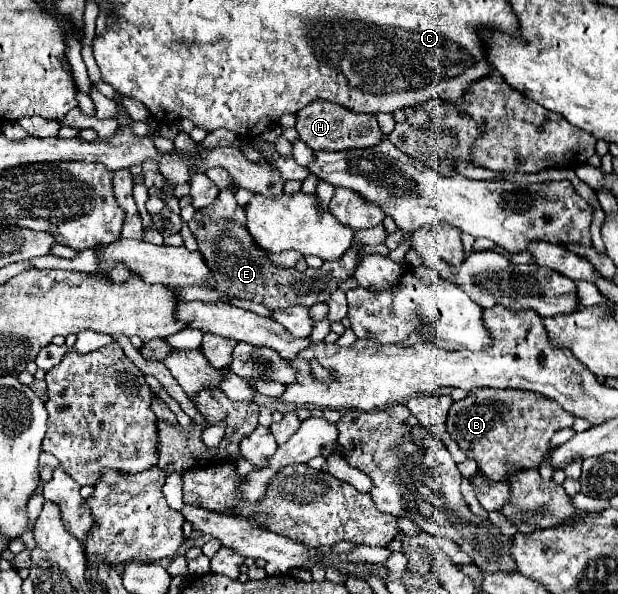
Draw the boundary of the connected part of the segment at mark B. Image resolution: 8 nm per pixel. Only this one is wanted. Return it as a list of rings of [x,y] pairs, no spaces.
[[[479,388],[477,392],[469,392],[463,400],[453,402],[447,416],[447,432],[469,458],[477,460],[479,470],[497,482],[501,480],[501,468],[507,470],[507,466],[519,466],[519,468],[537,466],[543,454],[551,448],[551,436],[557,430],[571,426],[573,420],[575,416],[571,412],[565,412],[555,400],[545,400],[543,396],[537,396],[535,392],[523,392],[513,388],[501,388],[501,390]]]

